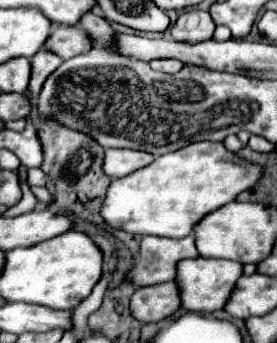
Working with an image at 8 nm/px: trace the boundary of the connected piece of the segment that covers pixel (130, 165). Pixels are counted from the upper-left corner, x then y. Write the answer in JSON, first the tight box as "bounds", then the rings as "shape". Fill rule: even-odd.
{"bounds":[103,149,153,177],"shape":[[[107,149],[103,171],[111,177],[125,177],[149,163],[153,163],[153,155],[135,149]]]}

